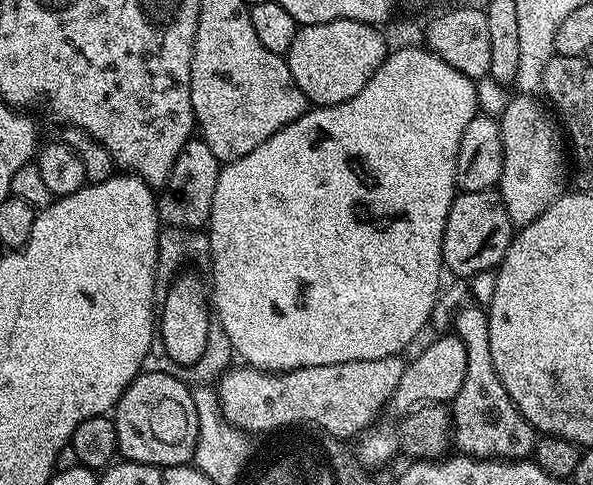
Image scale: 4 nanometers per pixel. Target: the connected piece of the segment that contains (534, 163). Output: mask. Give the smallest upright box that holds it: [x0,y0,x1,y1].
[497,93,569,225]

